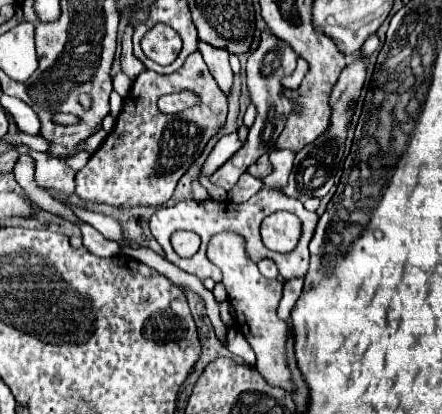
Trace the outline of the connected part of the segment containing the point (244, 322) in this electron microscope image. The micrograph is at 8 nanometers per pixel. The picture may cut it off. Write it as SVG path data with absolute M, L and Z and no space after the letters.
M223 231L221 235L211 237L207 245L207 257L223 271L223 285L227 289L229 303L235 309L235 327L243 333L245 339L249 339L249 345L257 355L257 371L263 375L267 383L281 387L287 393L293 393L295 383L287 367L285 351L289 325L277 317L277 305L283 295L283 283L275 279L263 279L263 275L257 269L257 263L253 263L245 251L245 239L237 233Z

